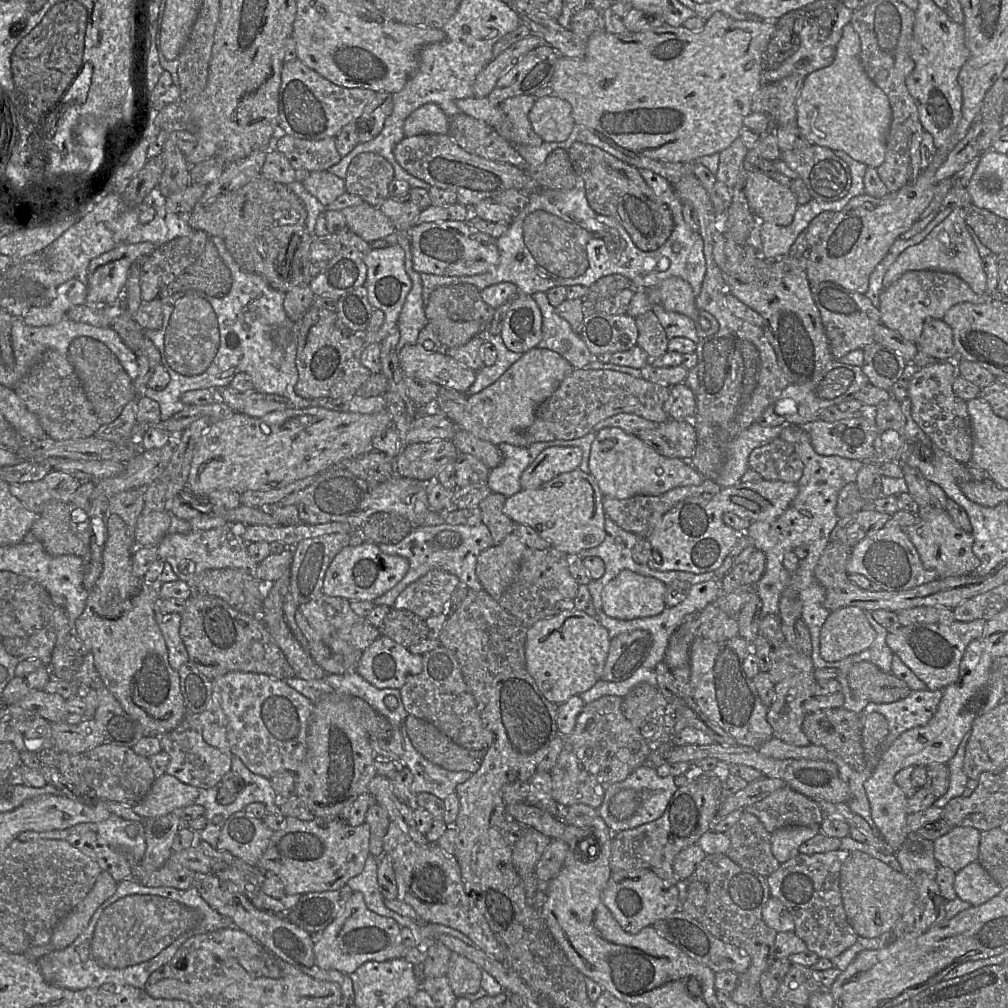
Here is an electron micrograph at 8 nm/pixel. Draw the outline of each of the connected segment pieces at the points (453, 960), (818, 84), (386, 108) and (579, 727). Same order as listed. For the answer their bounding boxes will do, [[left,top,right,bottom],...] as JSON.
[[446,952,482,998],[796,22,892,168],[356,92,392,143],[549,696,654,809]]

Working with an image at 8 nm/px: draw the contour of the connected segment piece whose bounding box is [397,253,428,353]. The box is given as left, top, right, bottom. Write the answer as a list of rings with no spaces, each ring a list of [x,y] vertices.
[[[405,253],[405,269],[412,279],[412,288],[406,297],[397,321],[397,329],[400,334],[397,353],[406,345],[417,344],[419,332],[428,323],[424,312],[420,273],[413,271],[412,253]]]

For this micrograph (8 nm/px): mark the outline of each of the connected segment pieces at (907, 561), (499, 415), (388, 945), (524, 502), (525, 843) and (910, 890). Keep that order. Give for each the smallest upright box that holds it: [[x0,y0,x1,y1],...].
[[848,510,940,591],[438,347,574,447],[312,892,426,975],[503,468,606,554],[512,827,551,879],[840,851,918,938]]

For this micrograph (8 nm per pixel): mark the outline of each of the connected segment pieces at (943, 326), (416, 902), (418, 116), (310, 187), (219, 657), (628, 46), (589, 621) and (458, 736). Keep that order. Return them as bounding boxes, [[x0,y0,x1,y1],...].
[[917,318,957,361],[383,821,505,962],[404,103,449,137],[302,171,346,206],[180,595,295,680],[549,12,775,163],[526,610,611,705],[400,645,495,751]]

